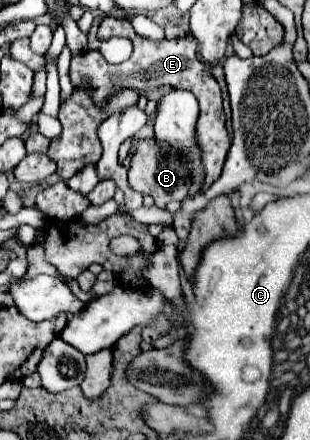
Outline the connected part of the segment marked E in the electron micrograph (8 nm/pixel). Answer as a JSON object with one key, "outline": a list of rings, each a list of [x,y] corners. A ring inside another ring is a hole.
{"outline":[[[104,17],[100,27],[98,27],[98,39],[106,41],[110,37],[126,37],[132,41],[132,57],[124,63],[110,65],[100,51],[86,51],[78,57],[72,57],[70,65],[70,79],[74,85],[80,85],[84,79],[90,81],[90,85],[96,89],[96,101],[104,101],[104,97],[110,95],[110,91],[116,91],[120,87],[130,87],[130,89],[148,89],[148,87],[180,87],[188,89],[196,95],[200,103],[200,117],[196,123],[196,143],[200,149],[200,159],[204,165],[206,173],[206,183],[212,183],[220,177],[228,147],[230,147],[230,135],[226,129],[226,115],[222,107],[222,91],[218,81],[212,77],[210,69],[206,67],[204,61],[198,59],[198,41],[192,35],[180,37],[180,39],[144,39],[138,33],[134,33],[132,25],[128,25],[126,19],[114,19],[114,17]]]}

